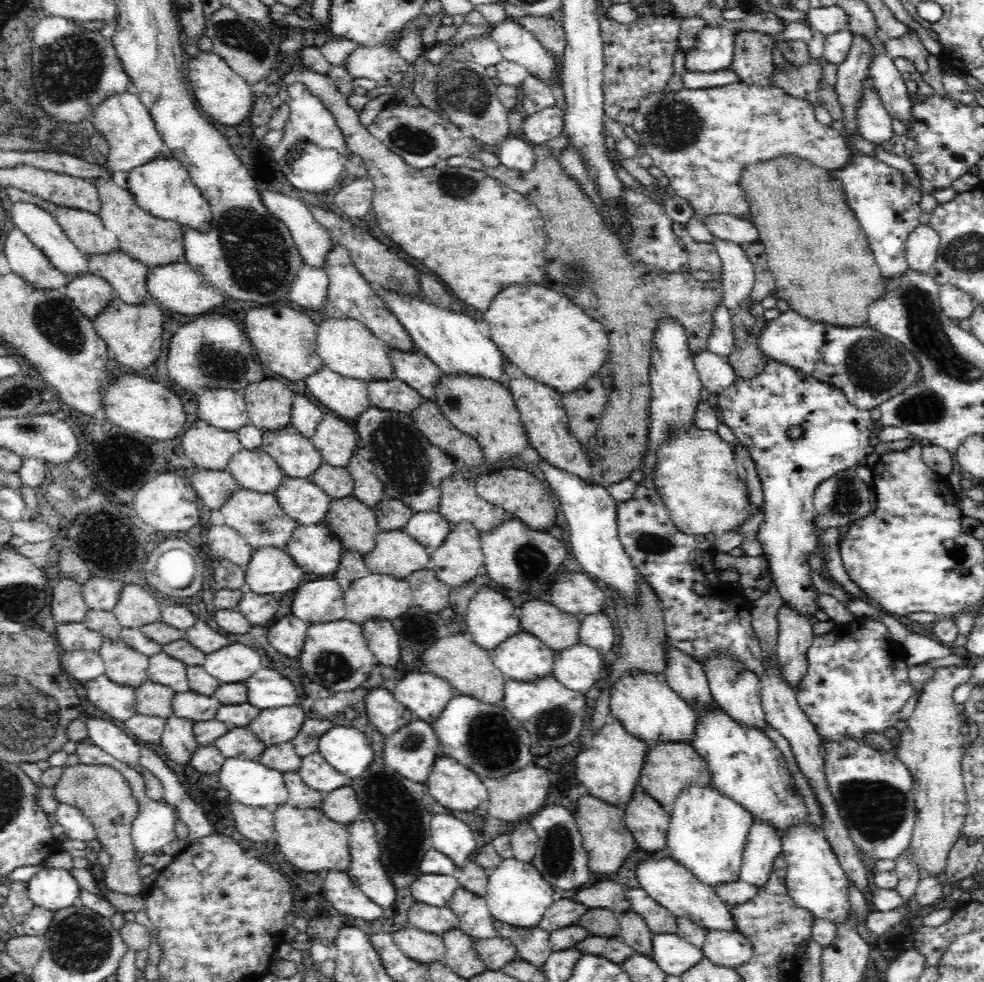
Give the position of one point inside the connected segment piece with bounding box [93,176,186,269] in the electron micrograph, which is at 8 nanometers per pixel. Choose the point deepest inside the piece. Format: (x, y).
(151, 240)

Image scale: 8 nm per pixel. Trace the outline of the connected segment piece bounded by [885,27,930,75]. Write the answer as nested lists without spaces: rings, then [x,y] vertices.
[[[910,27],[908,34],[902,38],[885,40],[885,50],[889,58],[906,58],[914,62],[916,73],[924,75],[928,71],[930,51],[923,43],[921,36]]]

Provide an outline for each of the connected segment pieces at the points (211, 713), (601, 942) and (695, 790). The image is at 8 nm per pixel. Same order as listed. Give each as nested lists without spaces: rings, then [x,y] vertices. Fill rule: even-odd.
[[[190,690],[176,692],[172,703],[174,716],[185,717],[194,722],[214,719],[221,706],[214,695],[202,696]]]
[[[590,935],[578,942],[575,946],[581,953],[594,953],[604,956],[608,960],[622,964],[630,955],[634,954],[633,948],[628,946],[620,937],[604,937]]]
[[[690,784],[679,790],[670,812],[666,852],[704,884],[714,887],[739,880],[743,852],[752,826],[748,808],[714,786]]]

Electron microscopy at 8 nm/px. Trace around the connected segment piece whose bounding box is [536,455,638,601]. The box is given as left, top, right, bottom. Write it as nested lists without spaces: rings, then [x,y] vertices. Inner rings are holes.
[[[541,455],[536,460],[536,466],[546,474],[546,480],[550,482],[549,485],[562,504],[562,512],[570,522],[572,540],[569,541],[568,546],[572,548],[571,555],[575,561],[582,565],[586,575],[594,576],[604,584],[604,587],[620,589],[626,599],[633,601],[637,595],[635,576],[638,572],[632,565],[631,557],[625,552],[618,535],[618,503],[602,485],[574,476],[573,473],[550,464]]]

